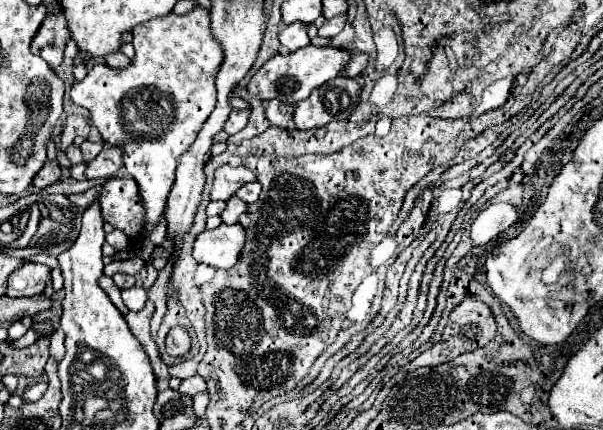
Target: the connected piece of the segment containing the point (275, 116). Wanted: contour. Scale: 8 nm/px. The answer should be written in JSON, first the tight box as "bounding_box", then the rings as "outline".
{"bounding_box":[266,99,294,129],"outline":[[[272,99],[272,101],[266,103],[266,119],[274,127],[288,129],[288,125],[292,121],[292,115],[294,115],[294,105],[288,105],[280,99]]]}

